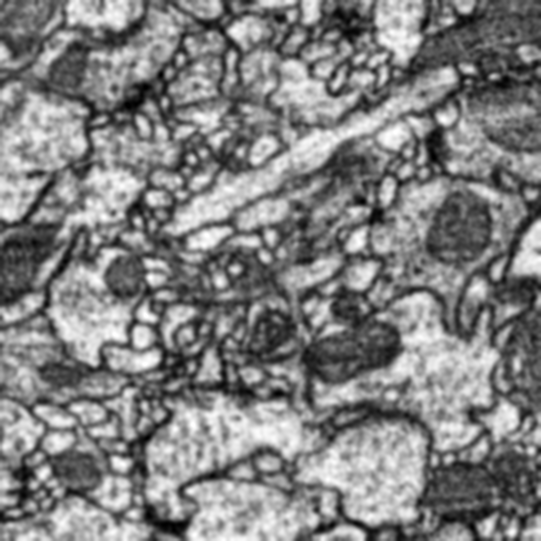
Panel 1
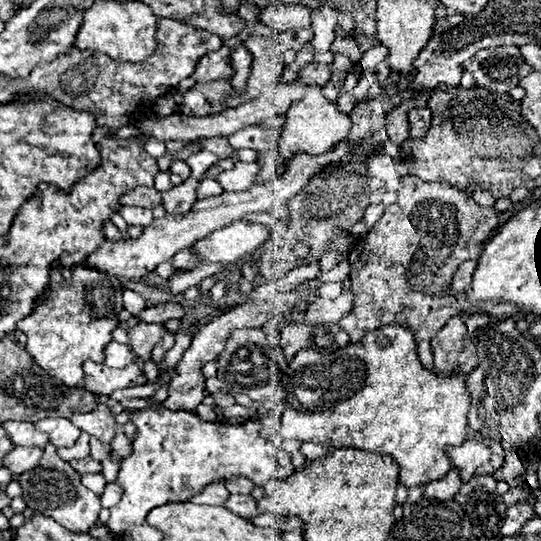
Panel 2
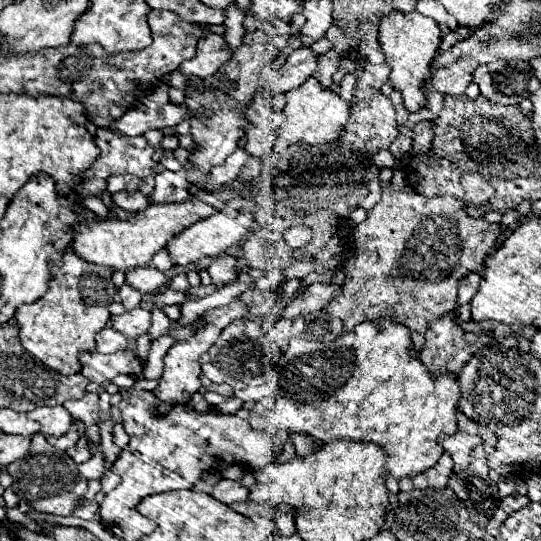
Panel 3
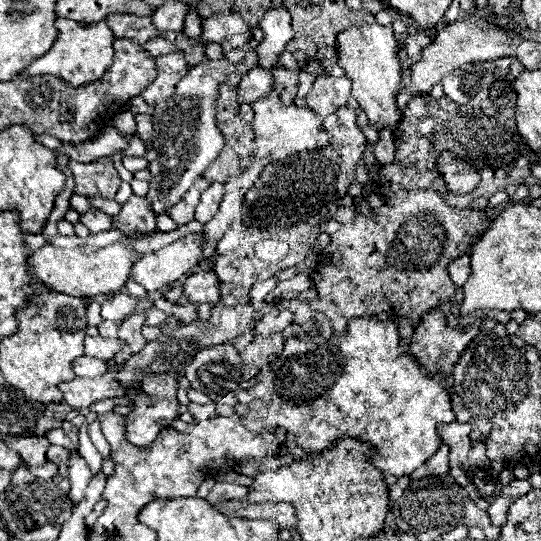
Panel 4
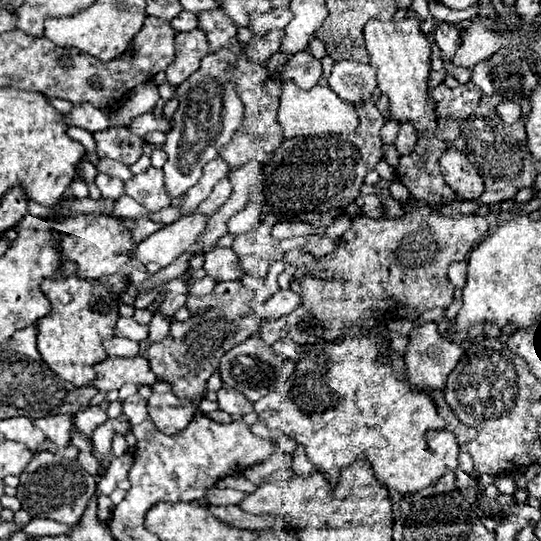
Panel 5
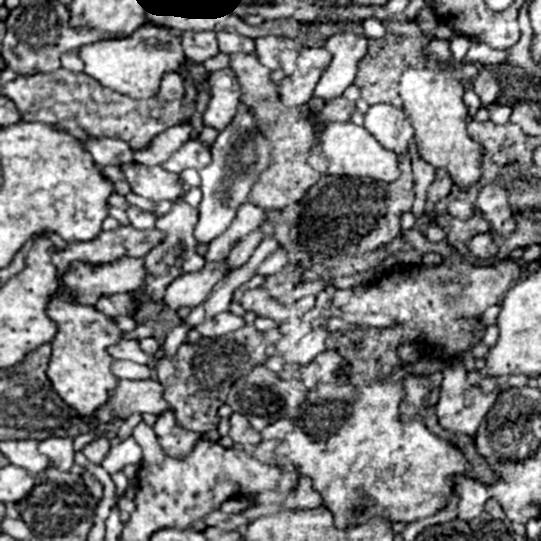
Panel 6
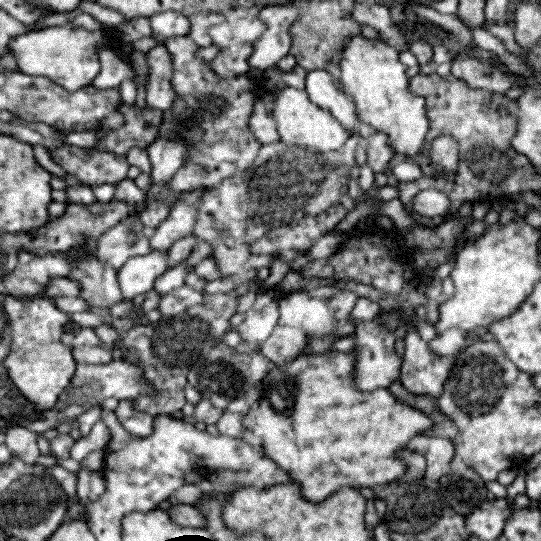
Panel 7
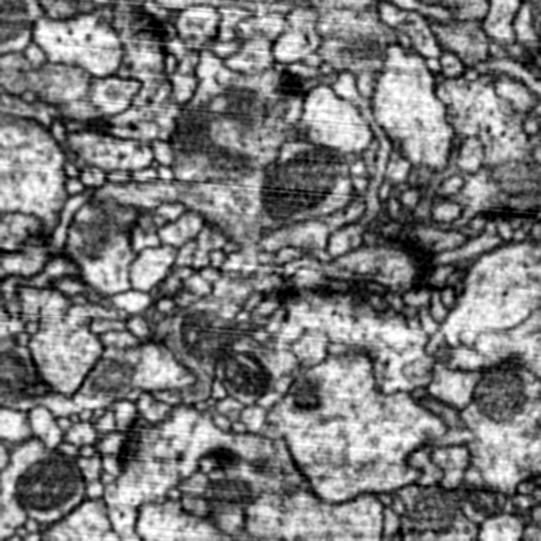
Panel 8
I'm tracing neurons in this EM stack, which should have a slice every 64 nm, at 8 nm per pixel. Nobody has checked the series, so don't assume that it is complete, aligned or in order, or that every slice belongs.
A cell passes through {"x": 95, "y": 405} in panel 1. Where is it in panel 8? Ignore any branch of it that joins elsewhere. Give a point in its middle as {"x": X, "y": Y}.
{"x": 44, "y": 426}

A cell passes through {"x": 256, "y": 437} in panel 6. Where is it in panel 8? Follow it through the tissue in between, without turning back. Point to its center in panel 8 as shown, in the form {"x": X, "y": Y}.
{"x": 230, "y": 407}

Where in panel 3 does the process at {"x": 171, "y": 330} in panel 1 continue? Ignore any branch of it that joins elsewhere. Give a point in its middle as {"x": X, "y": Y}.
{"x": 134, "y": 323}

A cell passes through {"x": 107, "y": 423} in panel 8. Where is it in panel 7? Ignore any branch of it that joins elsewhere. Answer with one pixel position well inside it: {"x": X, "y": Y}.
{"x": 86, "y": 419}

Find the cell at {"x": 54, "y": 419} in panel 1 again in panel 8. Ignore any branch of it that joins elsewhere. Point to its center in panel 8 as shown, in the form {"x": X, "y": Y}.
{"x": 11, "y": 426}

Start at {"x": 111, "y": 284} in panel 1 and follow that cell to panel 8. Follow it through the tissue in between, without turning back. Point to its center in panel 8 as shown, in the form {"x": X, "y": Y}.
{"x": 65, "y": 350}

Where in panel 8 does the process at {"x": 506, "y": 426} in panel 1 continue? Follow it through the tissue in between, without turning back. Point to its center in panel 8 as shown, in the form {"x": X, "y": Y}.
{"x": 454, "y": 460}

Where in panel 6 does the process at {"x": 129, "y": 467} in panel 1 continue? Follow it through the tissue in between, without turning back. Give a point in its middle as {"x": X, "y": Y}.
{"x": 128, "y": 452}

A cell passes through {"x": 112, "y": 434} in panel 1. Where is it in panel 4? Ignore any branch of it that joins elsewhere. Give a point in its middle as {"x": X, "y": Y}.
{"x": 49, "y": 471}

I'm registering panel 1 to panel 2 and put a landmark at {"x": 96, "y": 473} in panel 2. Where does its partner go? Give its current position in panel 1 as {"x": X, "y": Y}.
{"x": 125, "y": 455}

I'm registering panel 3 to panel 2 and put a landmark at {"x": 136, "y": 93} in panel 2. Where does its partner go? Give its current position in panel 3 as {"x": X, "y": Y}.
{"x": 131, "y": 79}

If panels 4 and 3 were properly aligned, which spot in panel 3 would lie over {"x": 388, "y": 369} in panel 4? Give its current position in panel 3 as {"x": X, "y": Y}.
{"x": 392, "y": 378}

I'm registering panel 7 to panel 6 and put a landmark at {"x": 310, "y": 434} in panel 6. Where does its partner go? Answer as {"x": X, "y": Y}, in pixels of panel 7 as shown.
{"x": 275, "y": 405}

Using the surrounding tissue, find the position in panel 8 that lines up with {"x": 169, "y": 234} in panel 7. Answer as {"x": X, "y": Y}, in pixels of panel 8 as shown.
{"x": 185, "y": 224}

